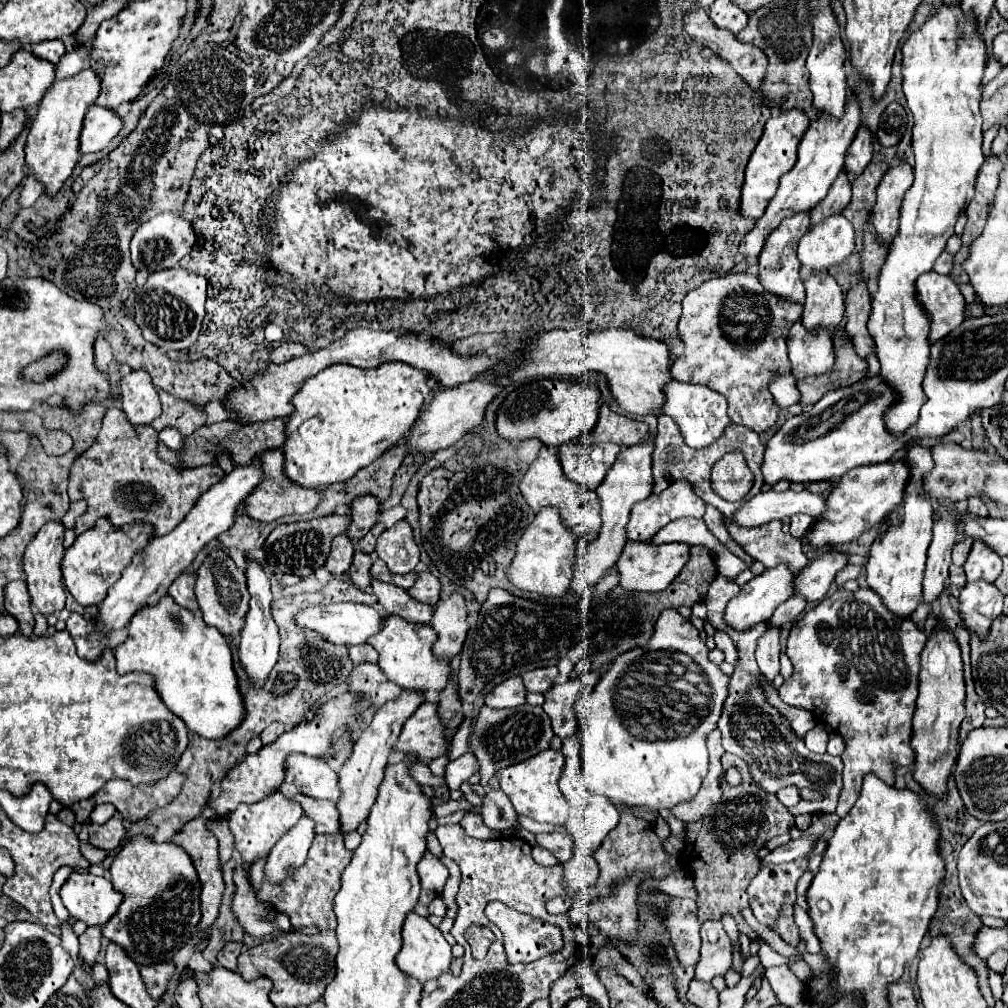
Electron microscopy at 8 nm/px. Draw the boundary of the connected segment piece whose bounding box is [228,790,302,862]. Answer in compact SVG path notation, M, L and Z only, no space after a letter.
M272 790L260 802L240 804L240 808L236 808L228 816L228 820L230 820L230 830L234 834L234 840L236 840L234 844L242 856L242 862L254 862L254 860L270 854L276 840L280 840L280 836L284 836L284 832L288 832L288 828L292 828L292 824L296 824L296 820L300 820L300 816L302 816L302 806L298 802L286 798L280 790Z

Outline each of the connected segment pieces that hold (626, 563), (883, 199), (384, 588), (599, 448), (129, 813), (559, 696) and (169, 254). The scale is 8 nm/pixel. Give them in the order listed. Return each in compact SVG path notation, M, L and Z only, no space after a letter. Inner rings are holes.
M626 542L622 556L618 558L620 586L632 592L660 592L664 590L680 572L680 568L688 562L688 544L646 544L646 542Z
M900 160L896 166L888 168L882 182L876 188L878 200L872 208L872 226L880 236L880 242L888 246L898 232L900 204L906 190L912 186L912 168L906 160Z
M372 580L372 588L378 598L378 604L388 614L396 614L408 622L418 622L418 624L428 624L432 620L434 608L430 604L412 600L412 596L408 596L404 588L382 582L382 580Z
M614 443L592 446L589 449L580 444L562 444L558 448L558 462L568 476L568 480L596 490L608 468L612 468L620 446Z
M174 768L174 770L166 776L166 778L158 780L158 782L154 782L154 784L140 784L140 786L132 786L128 780L114 778L114 780L108 780L108 782L100 788L100 792L96 792L96 796L92 796L92 798L88 798L88 800L82 800L82 802L72 804L72 806L70 806L70 810L76 814L76 820L78 820L78 822L86 822L86 820L88 820L88 816L90 816L90 812L94 810L94 806L98 806L98 804L102 804L102 802L110 802L110 804L114 804L114 806L116 806L116 810L124 816L124 820L128 820L128 822L136 822L136 820L140 820L140 818L146 818L152 810L156 810L156 808L162 808L162 806L170 804L170 802L172 802L172 800L180 794L184 780L186 780L186 774L178 772L178 768Z
M604 668L584 674L576 680L570 678L564 684L554 684L546 692L546 702L542 708L550 716L552 730L558 738L568 738L576 734L576 716L572 716L572 704L576 704L584 686L590 686L590 688L596 686L600 672L604 672Z
M172 212L156 214L152 220L144 222L132 236L132 242L130 242L132 264L136 270L148 270L148 272L172 268L186 254L190 254L190 250L194 248L194 242L196 242L196 234L188 220L184 220L182 216L176 216Z

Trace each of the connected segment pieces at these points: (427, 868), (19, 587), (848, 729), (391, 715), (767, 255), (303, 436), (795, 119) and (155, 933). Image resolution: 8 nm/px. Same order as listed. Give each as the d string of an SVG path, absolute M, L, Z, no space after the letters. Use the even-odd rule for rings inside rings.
M426 852L426 856L422 856L420 864L418 864L418 876L420 876L420 900L414 908L414 912L418 912L420 916L428 916L428 904L442 894L444 882L448 878L448 868L430 852Z
M22 580L10 582L6 586L6 602L4 608L8 614L12 614L18 622L20 634L32 636L34 630L34 614L32 614L32 604L30 604L30 594L28 588L24 588Z
M870 588L856 592L834 590L832 596L806 610L790 630L786 656L794 672L782 682L778 694L788 706L814 712L846 742L842 754L844 788L836 808L840 818L850 812L860 796L866 774L876 774L888 786L894 786L894 770L914 762L910 736L918 696L920 652L926 642L928 636L912 620L892 618L880 596Z
M402 690L396 700L390 700L378 708L370 726L358 736L354 750L352 750L352 756L346 760L346 764L338 772L338 786L340 786L338 810L340 810L342 832L356 830L358 824L368 818L368 812L370 812L370 808L376 800L376 794L378 794L380 780L384 776L384 768L388 764L388 756L400 736L402 724L414 714L414 710L422 702L424 702L424 694L420 690Z
M798 212L790 218L784 218L780 222L780 226L776 230L772 230L770 236L766 238L766 244L764 244L760 258L758 258L760 260L760 276L758 276L760 284L772 294L776 294L780 298L788 298L792 302L800 302L800 304L804 304L804 284L798 274L800 260L796 256L796 244L800 240L800 236L808 230L808 226L810 226L808 212Z
M384 362L376 368L334 364L306 380L300 392L292 398L294 412L286 422L286 440L282 444L286 478L304 488L324 488L334 482L350 480L360 468L382 456L386 448L398 444L412 428L430 392L426 380L426 372L404 362Z
M786 110L778 116L772 116L766 122L764 134L746 164L746 178L744 178L742 194L740 194L740 216L758 220L764 214L768 200L776 194L780 176L790 172L792 166L796 164L796 150L798 150L798 144L800 144L808 124L810 124L810 120L800 110Z
M138 834L138 836L132 836L130 840L126 840L126 844L122 844L120 852L112 860L110 876L112 876L114 888L124 894L124 902L120 904L118 912L102 926L102 934L110 942L122 946L126 950L126 954L138 966L158 964L164 960L172 962L172 956L188 944L190 936L196 932L196 926L200 922L202 886L200 886L196 868L192 864L192 858L188 856L188 852L174 842L154 842L146 834Z

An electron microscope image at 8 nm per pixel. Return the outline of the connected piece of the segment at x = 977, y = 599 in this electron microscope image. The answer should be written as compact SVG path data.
M980 580L966 584L958 600L958 614L964 622L964 628L978 634L980 640L986 640L992 620L1002 614L1004 596L1000 590L994 584L984 584Z

